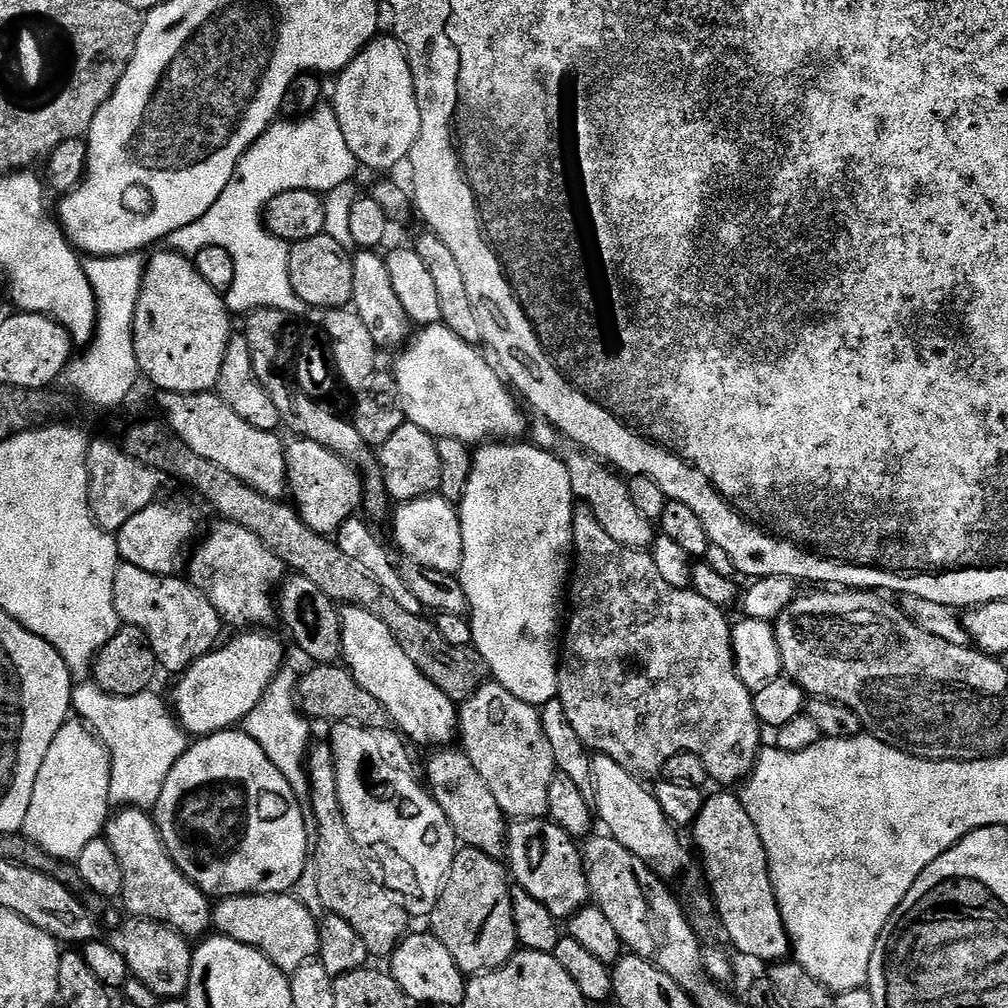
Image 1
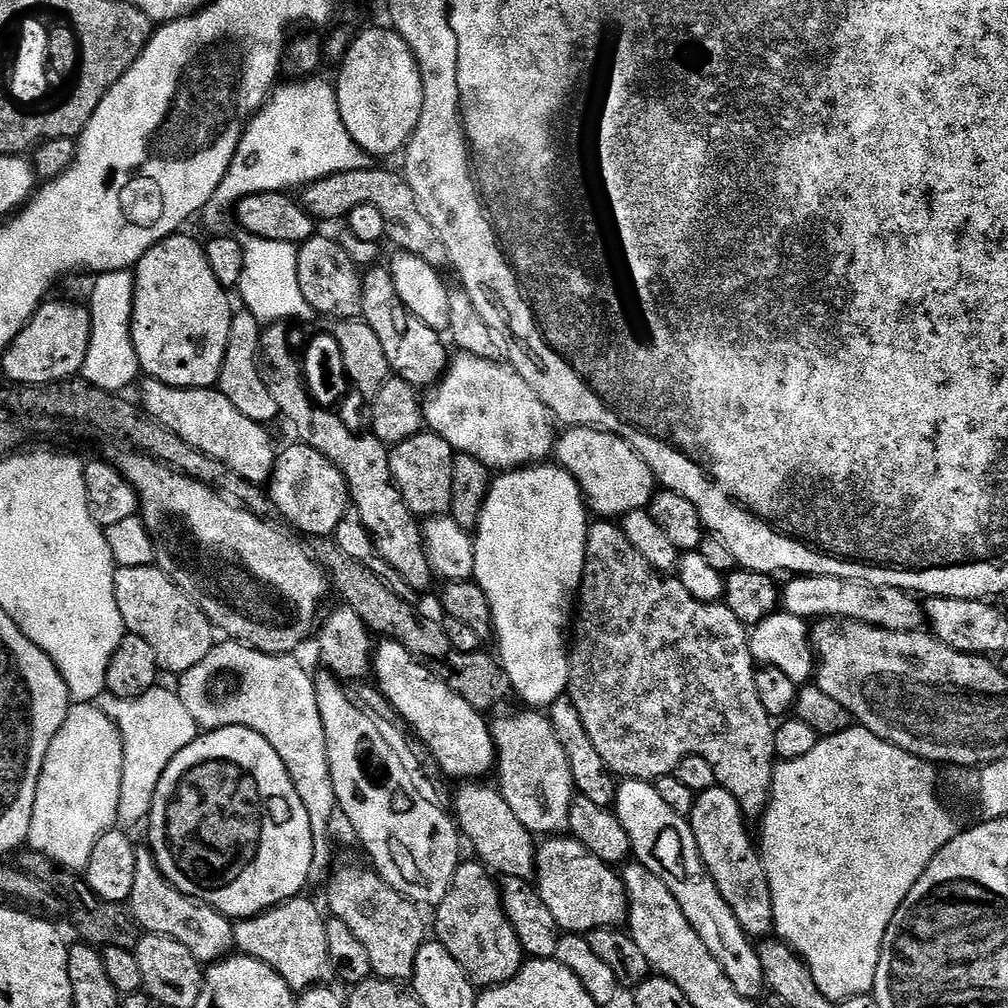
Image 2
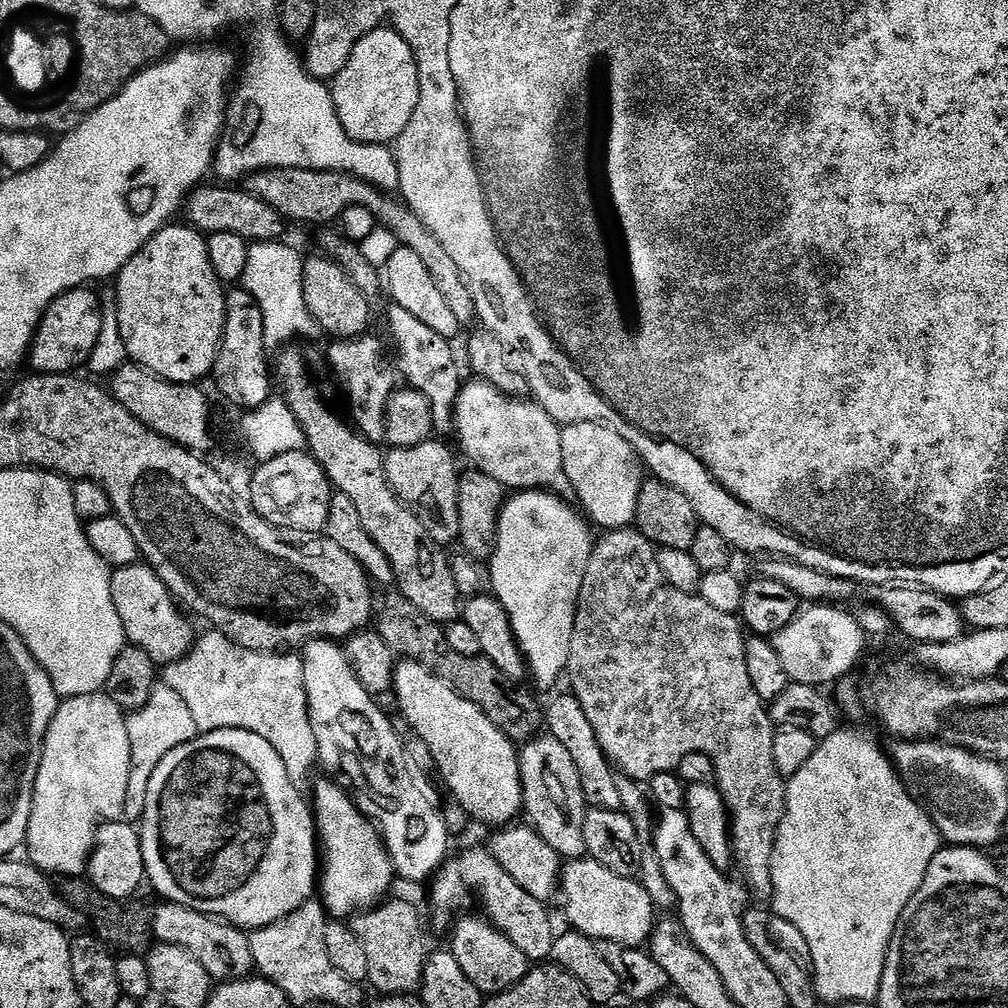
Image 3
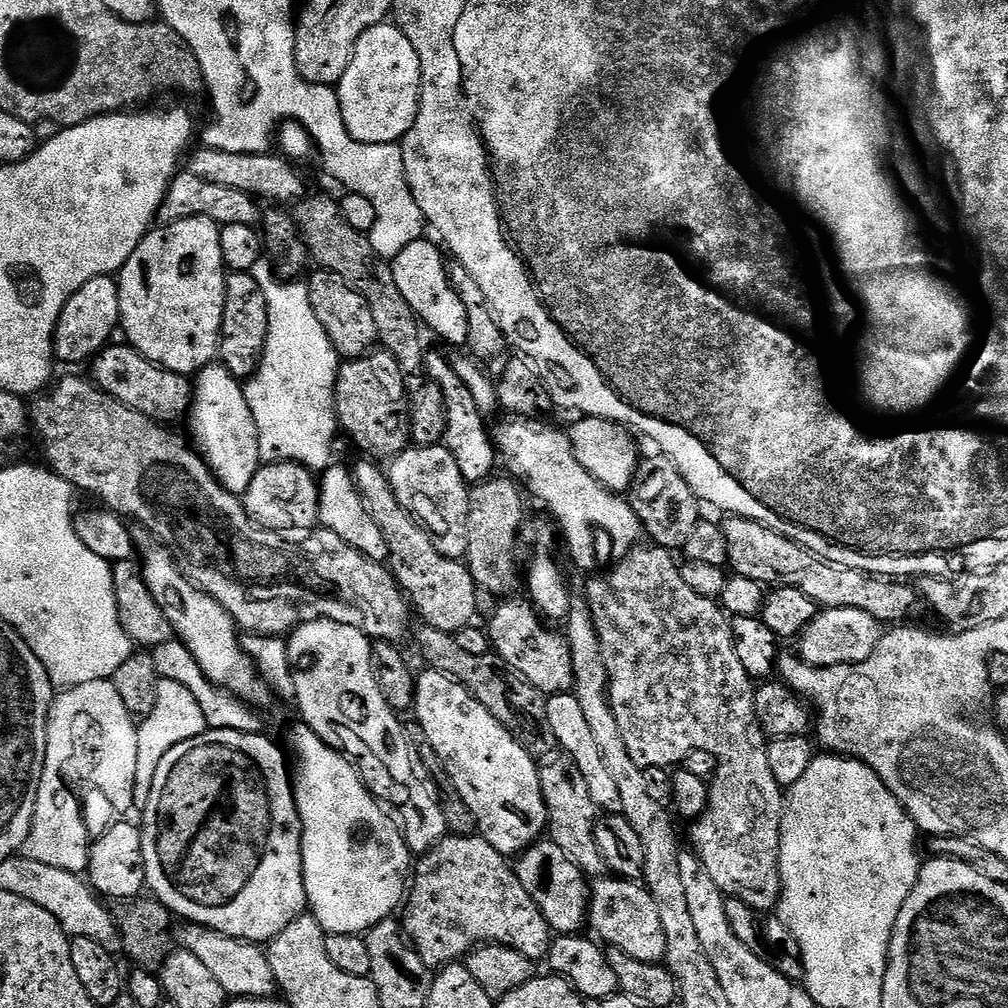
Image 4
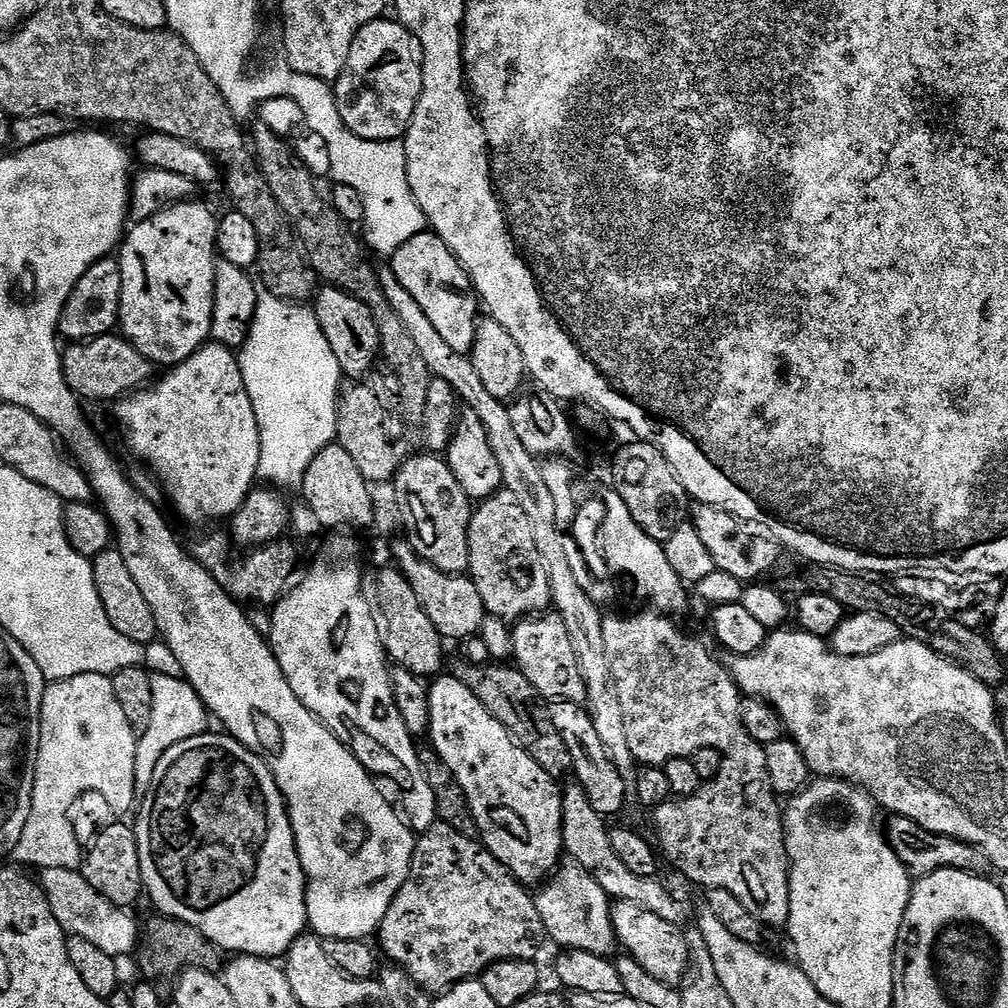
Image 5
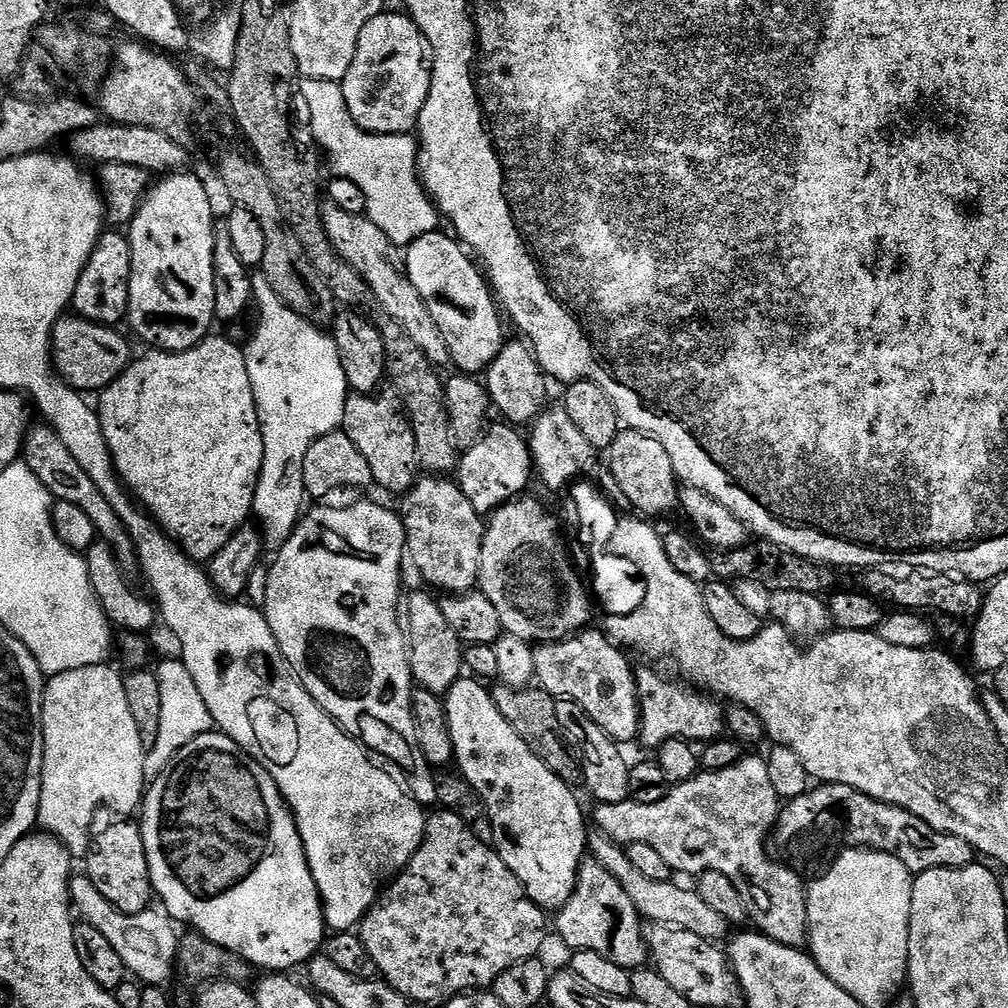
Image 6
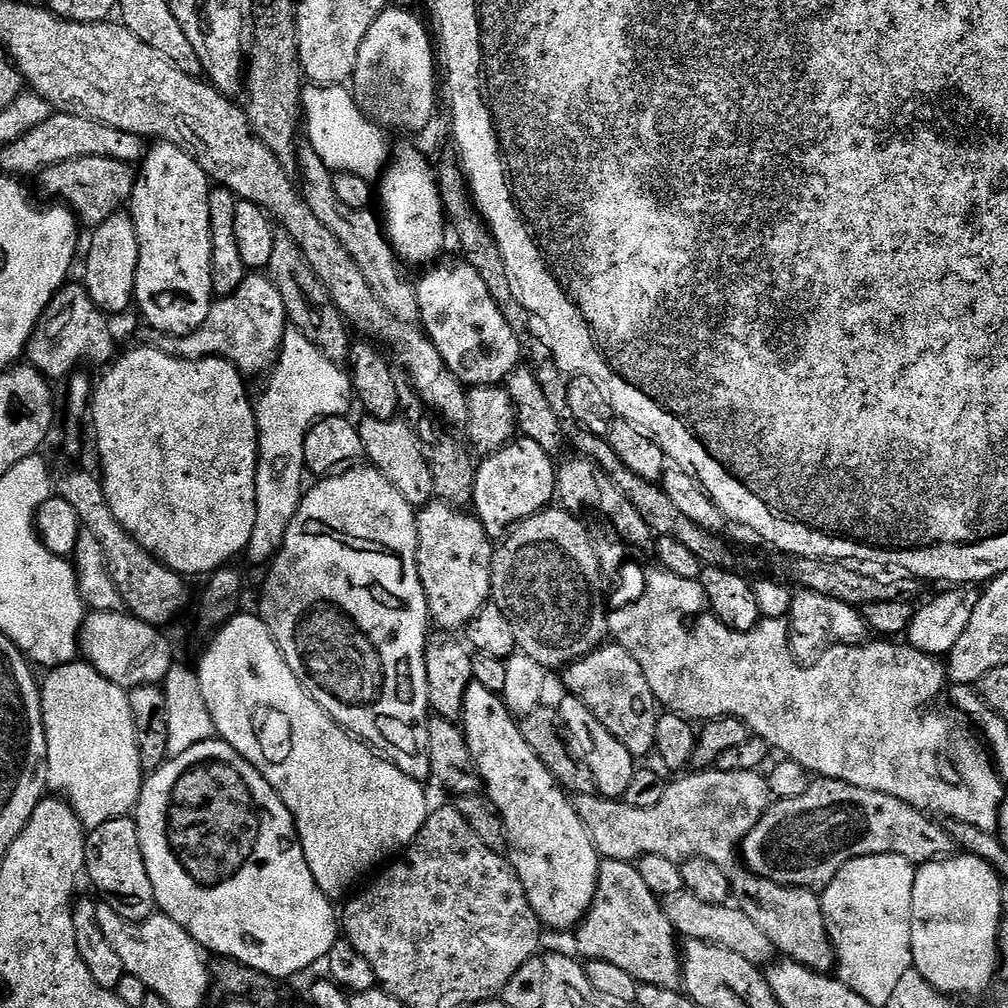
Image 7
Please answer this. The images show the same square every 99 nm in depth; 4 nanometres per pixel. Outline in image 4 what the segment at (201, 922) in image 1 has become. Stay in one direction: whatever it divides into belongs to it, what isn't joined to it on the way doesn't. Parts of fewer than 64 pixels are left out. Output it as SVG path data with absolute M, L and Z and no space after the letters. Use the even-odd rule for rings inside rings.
M191 922L183 925L185 928L178 932L178 944L181 949L194 958L198 958L206 970L218 981L218 986L232 998L272 998L277 995L274 970L270 970L268 953L261 945L253 944L247 940L236 940L216 932L213 928L205 928L203 924Z

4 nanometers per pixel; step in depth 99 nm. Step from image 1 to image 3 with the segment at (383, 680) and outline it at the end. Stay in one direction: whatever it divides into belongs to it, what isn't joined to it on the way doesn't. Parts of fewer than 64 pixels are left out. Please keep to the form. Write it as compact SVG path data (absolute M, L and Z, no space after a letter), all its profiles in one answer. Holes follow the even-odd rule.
M401 659L397 663L396 677L394 678L392 687L394 689L394 697L396 696L397 702L400 703L400 708L398 708L399 715L406 717L410 726L421 736L422 741L430 746L439 779L446 784L450 795L462 804L473 821L481 820L484 824L496 824L495 826L511 825L515 821L512 819L516 815L518 817L521 815L524 806L524 791L522 790L522 778L520 777L520 753L517 745L508 739L505 732L498 730L498 726L494 726L494 722L490 722L490 718L486 718L486 714L482 714L482 710L478 710L478 706L474 706L474 702L462 698L462 694L455 692L445 680L438 679L434 674L430 674L430 670L426 670L422 665L414 663L413 660Z

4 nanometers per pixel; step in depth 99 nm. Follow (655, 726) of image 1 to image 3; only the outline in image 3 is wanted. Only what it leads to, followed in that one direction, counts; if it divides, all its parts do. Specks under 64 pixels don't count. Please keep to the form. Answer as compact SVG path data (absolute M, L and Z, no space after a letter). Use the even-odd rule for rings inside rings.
M629 526L624 528L614 529L612 531L605 531L604 537L597 539L592 545L592 553L590 554L590 562L586 566L586 578L582 578L582 590L578 598L578 606L576 607L576 617L574 618L574 638L570 638L570 658L568 659L568 666L566 669L566 684L570 687L571 695L578 698L578 702L582 702L582 710L586 710L586 718L590 718L590 726L594 726L594 734L598 734L598 742L602 746L602 750L610 758L617 758L616 756L652 756L656 752L656 744L672 744L672 748L676 754L683 754L685 752L701 752L706 754L714 762L714 770L716 771L716 787L720 789L722 798L728 807L728 818L732 825L732 851L734 853L734 864L740 872L744 875L744 880L748 883L748 888L756 896L764 896L764 898L771 897L772 894L772 851L774 850L774 842L776 841L776 831L784 817L784 807L786 806L786 794L788 793L786 787L785 777L781 776L778 766L774 766L774 738L777 734L777 729L774 727L769 709L758 698L754 686L750 683L750 674L746 670L746 646L744 645L746 639L745 629L742 627L741 621L737 619L731 612L723 612L722 610L714 610L714 606L710 606L710 602L706 602L698 594L690 592L683 592L682 590L674 590L674 586L665 584L664 575L662 574L662 566L658 566L656 553L658 551L655 544L649 542L641 532L636 531L635 527Z

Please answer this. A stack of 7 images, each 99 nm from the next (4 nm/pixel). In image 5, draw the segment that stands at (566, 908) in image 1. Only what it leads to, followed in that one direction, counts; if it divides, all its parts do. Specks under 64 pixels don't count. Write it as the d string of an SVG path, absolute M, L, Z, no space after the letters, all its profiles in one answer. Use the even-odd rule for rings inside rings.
M629 900L615 901L612 910L612 921L616 930L616 938L619 947L627 955L633 956L639 964L646 966L654 978L658 978L673 986L679 985L683 981L688 970L688 937L685 929L679 924L666 922L666 918L660 918L658 914L652 914L650 910L643 908L638 904L632 904Z

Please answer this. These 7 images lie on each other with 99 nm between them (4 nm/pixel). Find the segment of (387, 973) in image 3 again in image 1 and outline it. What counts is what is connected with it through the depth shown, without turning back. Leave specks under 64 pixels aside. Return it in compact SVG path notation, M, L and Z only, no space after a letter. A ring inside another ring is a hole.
M313 743L306 757L306 767L312 800L310 816L314 821L314 867L318 874L318 898L322 898L324 912L346 918L346 922L350 922L362 937L362 942L366 942L373 957L391 957L410 932L407 903L399 894L390 891L379 875L372 876L368 869L369 857L356 845L350 826L346 826L338 798L338 778L331 743Z

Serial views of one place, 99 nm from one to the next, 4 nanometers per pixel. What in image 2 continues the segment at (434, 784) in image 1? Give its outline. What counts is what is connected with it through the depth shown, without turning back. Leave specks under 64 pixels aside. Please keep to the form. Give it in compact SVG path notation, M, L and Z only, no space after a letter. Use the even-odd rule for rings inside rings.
M464 782L454 792L454 819L463 839L472 843L481 864L501 877L513 876L531 881L536 870L536 849L533 833L518 822L518 817L495 787L487 788L484 782Z

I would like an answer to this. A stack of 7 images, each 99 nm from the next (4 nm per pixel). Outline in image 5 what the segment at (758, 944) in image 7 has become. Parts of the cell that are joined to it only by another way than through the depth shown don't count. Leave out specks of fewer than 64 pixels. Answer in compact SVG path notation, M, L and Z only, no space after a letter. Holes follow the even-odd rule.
M572 782L569 788L563 789L564 793L564 851L571 859L577 860L594 878L608 896L617 900L629 900L632 904L638 904L650 910L652 914L658 914L660 918L666 918L666 922L683 925L684 919L688 916L688 908L660 881L659 875L643 876L634 874L634 870L629 870L623 864L622 858L614 852L611 845L610 828L605 817L590 806L590 798L586 798L586 790L580 785Z

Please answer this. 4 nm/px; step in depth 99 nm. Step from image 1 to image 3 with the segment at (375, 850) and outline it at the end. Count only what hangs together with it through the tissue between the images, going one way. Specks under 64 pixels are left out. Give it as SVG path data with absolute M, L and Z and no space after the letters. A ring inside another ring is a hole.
M328 638L309 640L303 645L302 657L308 713L314 738L318 742L319 763L328 771L325 773L329 777L339 778L342 781L343 787L356 801L360 811L380 829L380 835L384 837L384 845L388 848L388 857L391 858L395 875L399 879L401 876L404 880L426 879L427 881L435 877L436 871L449 855L450 833L444 821L443 811L437 805L435 808L428 801L427 794L416 785L417 777L405 755L401 737L392 728L389 713L384 713L376 705L379 704L377 697L366 694L366 690L362 690L362 682L358 682L352 663L349 662L348 655L339 643Z

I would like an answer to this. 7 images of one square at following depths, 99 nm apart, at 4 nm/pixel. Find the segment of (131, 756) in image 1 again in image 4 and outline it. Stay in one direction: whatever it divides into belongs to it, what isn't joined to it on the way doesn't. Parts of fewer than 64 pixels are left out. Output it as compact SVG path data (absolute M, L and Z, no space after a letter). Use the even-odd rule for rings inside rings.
M160 680L156 683L156 697L154 710L139 721L136 733L138 734L138 770L134 770L134 802L133 809L142 810L150 798L150 786L154 786L154 774L158 774L158 765L162 758L178 746L178 742L186 742L190 738L198 738L209 731L206 714L198 707L194 694L186 690L186 686L178 682Z

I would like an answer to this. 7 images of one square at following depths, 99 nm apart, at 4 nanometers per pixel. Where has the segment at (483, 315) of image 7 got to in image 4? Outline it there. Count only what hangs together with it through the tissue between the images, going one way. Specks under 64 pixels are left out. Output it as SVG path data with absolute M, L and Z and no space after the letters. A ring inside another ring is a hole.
M428 238L410 242L410 246L406 246L402 254L398 254L391 261L394 282L398 282L398 290L402 290L402 298L406 298L406 302L427 331L429 328L434 335L441 336L448 344L464 346L468 343L466 310L462 306L460 296L452 289L446 263L444 264L440 258L441 249L437 248L428 241Z

